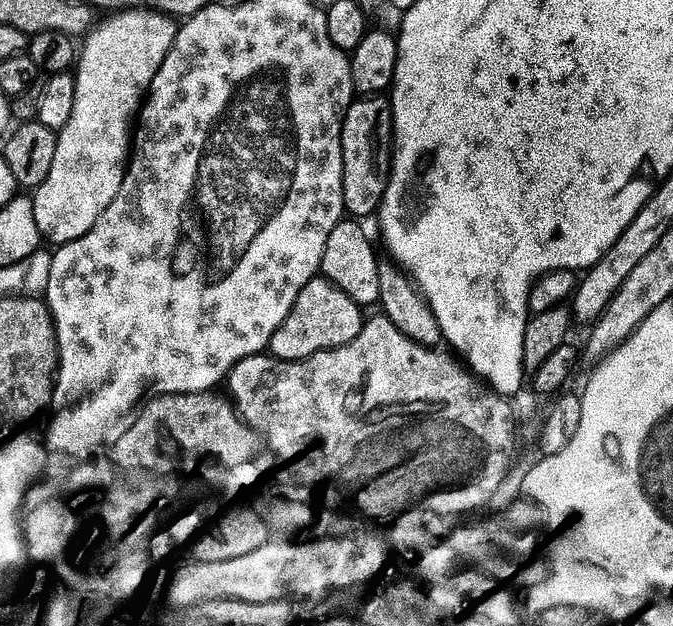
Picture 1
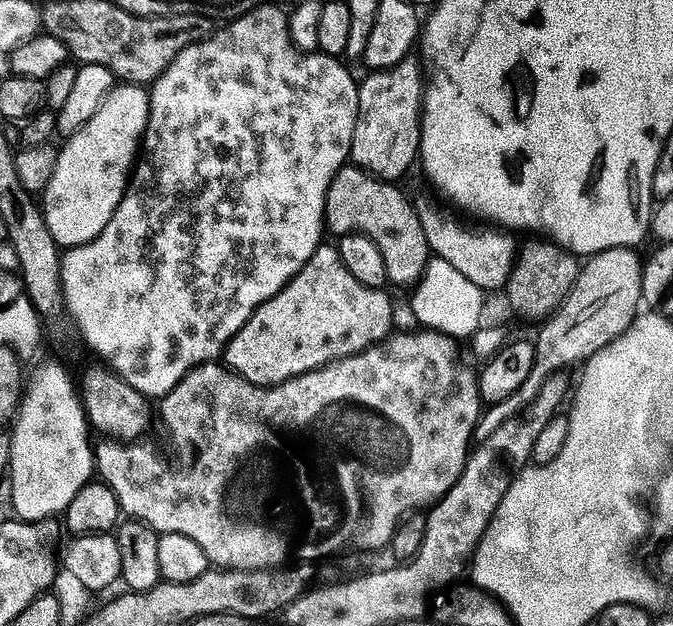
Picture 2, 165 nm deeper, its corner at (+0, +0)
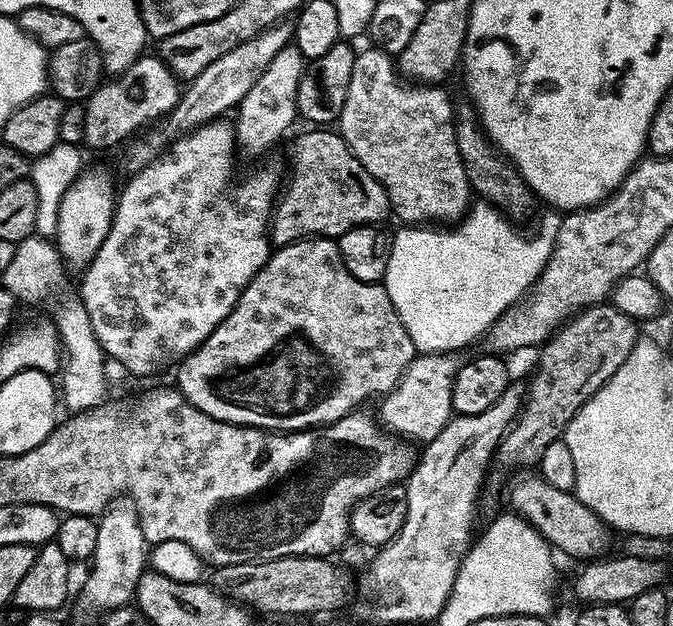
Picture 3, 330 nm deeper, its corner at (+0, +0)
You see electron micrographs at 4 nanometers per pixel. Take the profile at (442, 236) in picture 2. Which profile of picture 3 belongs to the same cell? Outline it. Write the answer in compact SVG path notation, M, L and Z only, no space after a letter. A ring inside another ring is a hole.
M361 51L356 58L354 78L346 105L338 121L338 131L358 162L370 171L390 198L393 215L408 226L426 226L438 222L458 222L467 215L474 193L466 174L465 163L458 151L456 108L452 106L444 88L435 85L417 85L409 82L398 71L398 64L387 52Z

